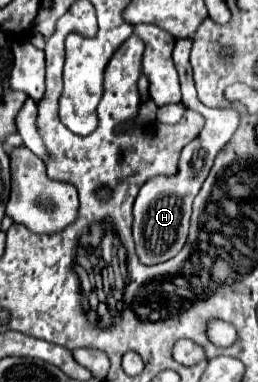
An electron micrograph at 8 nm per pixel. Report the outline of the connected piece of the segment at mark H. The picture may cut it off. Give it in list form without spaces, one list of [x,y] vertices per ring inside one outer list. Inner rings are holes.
[[[177,40],[175,50],[173,50],[173,60],[175,68],[179,72],[182,102],[191,110],[201,114],[205,118],[205,128],[195,140],[195,146],[185,146],[179,156],[179,170],[173,176],[159,174],[149,178],[135,200],[133,206],[133,238],[135,238],[135,248],[137,256],[143,264],[159,264],[169,258],[173,258],[187,240],[187,230],[189,230],[189,218],[191,218],[191,204],[193,198],[197,196],[203,180],[207,178],[215,154],[229,142],[231,136],[237,130],[240,115],[233,108],[212,109],[203,105],[197,96],[191,64],[189,64],[189,52],[191,52],[191,40]]]

